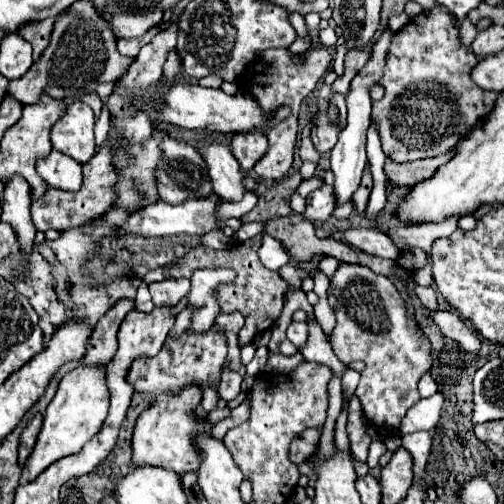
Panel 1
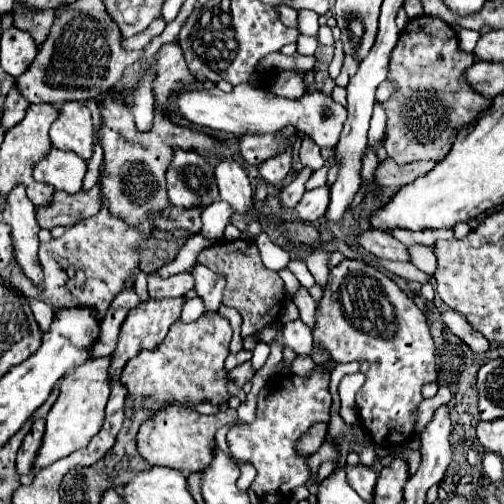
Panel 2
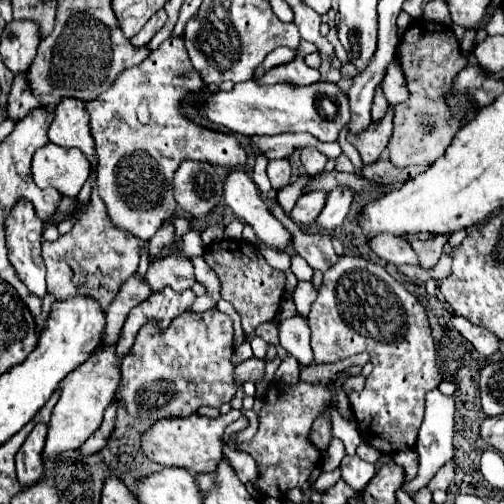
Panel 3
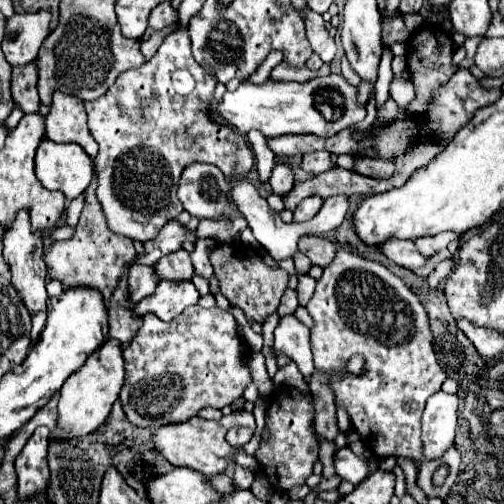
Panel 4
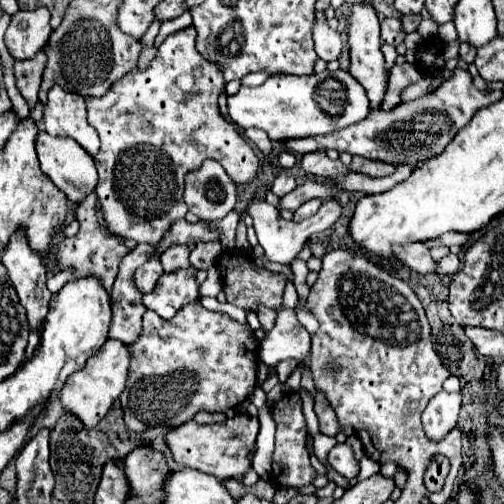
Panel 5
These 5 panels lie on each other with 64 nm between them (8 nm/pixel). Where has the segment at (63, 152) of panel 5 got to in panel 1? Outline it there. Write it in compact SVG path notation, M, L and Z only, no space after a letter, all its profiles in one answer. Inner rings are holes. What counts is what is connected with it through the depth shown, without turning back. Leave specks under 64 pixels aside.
M56 150L36 162L36 172L52 188L74 192L82 186L82 166Z

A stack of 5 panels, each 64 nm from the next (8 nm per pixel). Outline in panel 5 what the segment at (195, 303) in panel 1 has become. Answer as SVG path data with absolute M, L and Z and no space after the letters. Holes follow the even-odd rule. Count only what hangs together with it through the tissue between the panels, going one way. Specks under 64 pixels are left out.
M198 242L190 254L190 264L196 270L210 270L216 264L216 256L222 254L220 242Z

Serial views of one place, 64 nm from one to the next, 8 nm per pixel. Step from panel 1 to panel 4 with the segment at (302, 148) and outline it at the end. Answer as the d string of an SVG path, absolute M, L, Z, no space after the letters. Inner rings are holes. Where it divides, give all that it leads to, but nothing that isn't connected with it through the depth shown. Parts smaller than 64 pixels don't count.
M310 152L302 158L302 170L316 176L320 172L326 172L334 168L332 166L332 160L330 160L330 154L328 152Z

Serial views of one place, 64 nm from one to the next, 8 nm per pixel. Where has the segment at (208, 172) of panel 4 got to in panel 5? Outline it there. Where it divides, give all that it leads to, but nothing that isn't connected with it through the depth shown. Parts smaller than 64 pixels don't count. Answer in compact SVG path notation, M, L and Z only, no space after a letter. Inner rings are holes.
M206 160L186 176L184 202L200 220L224 218L234 208L236 196L236 184L216 160Z

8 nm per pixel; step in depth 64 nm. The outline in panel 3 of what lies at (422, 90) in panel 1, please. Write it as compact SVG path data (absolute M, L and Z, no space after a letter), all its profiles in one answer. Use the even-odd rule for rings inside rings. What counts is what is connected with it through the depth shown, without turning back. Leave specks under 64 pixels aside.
M418 18L412 20L402 34L402 40L396 48L396 60L404 72L410 98L392 106L394 132L388 142L392 164L398 168L410 164L432 164L446 152L458 128L468 122L468 114L452 116L452 108L448 108L446 102L446 96L456 94L454 78L468 64L468 58L460 54L460 44L450 26Z

